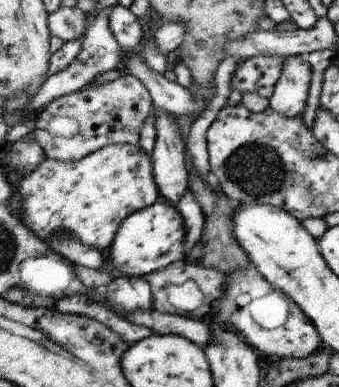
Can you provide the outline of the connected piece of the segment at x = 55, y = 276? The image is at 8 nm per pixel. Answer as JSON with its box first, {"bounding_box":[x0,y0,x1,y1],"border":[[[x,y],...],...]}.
{"bounding_box":[21,251,91,301],"border":[[[56,251],[30,257],[21,268],[24,283],[33,293],[54,296],[60,301],[63,297],[91,292],[76,275],[76,264]]]}

